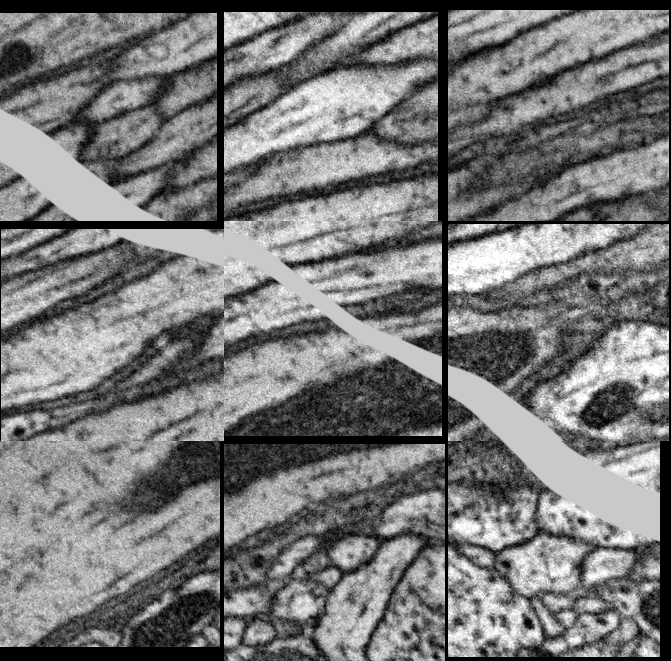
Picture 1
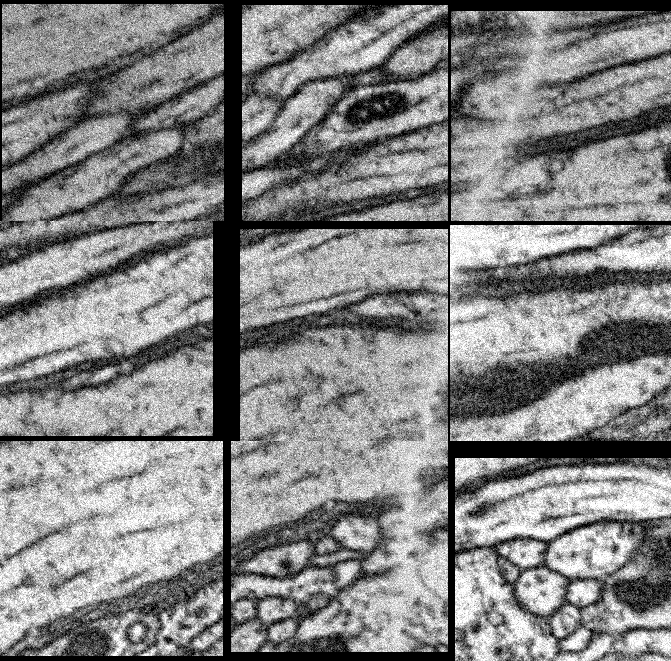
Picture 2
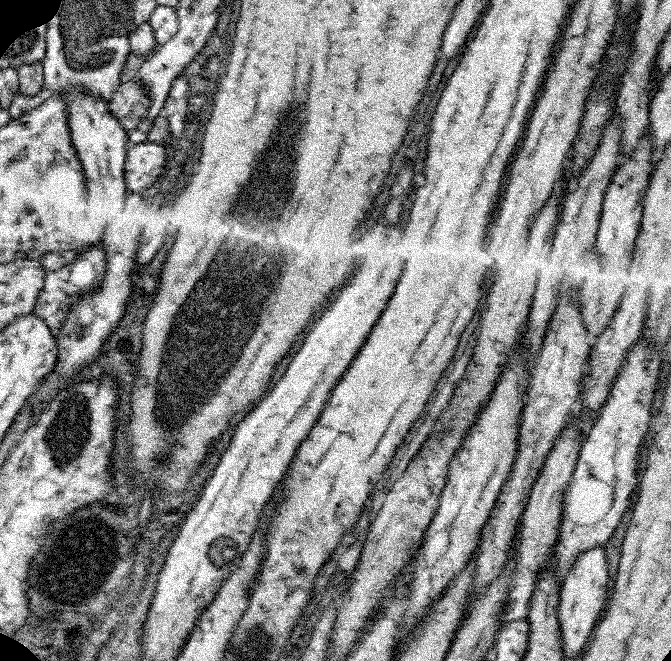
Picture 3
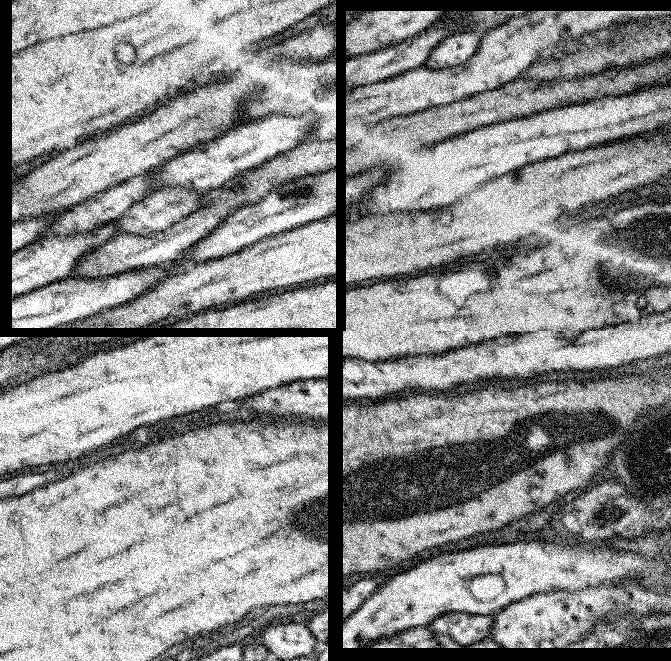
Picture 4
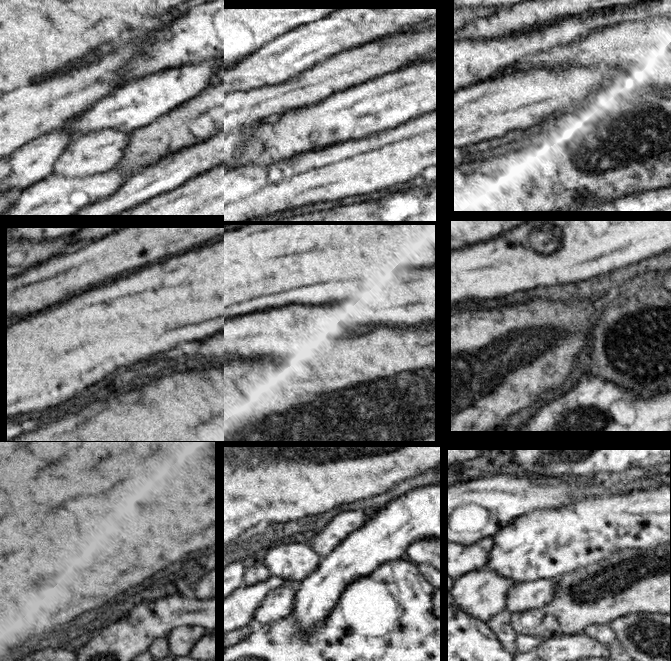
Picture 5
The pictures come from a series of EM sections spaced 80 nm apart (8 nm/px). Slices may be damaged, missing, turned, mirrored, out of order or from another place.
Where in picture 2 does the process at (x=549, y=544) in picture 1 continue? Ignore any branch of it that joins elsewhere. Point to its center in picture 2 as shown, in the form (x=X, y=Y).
(x=540, y=590)

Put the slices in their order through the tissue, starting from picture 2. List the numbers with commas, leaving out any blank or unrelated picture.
2, 4, 5, 3, 1

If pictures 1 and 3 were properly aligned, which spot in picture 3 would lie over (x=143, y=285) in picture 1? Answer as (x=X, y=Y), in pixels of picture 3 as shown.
(x=480, y=208)

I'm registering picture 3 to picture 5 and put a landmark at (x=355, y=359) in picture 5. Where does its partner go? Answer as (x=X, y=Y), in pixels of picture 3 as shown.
(x=265, y=352)

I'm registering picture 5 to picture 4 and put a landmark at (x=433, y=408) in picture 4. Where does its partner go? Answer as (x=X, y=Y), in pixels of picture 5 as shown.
(x=398, y=338)

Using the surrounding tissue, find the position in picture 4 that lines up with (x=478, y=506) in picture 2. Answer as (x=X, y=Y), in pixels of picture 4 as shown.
(x=414, y=583)

